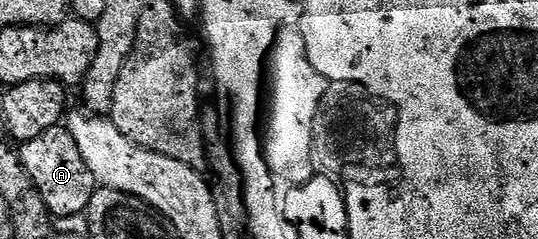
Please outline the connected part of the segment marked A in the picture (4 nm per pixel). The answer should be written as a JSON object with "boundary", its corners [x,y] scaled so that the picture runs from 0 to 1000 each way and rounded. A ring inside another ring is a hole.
{"boundary":[[[113,523],[78,556],[78,573],[63,573],[63,590],[35,619],[33,644],[37,686],[59,745],[69,808],[99,904],[154,900],[162,887],[167,824],[182,770],[175,724],[160,707],[160,674],[152,674],[152,640],[145,640],[145,607],[125,527]]]}

